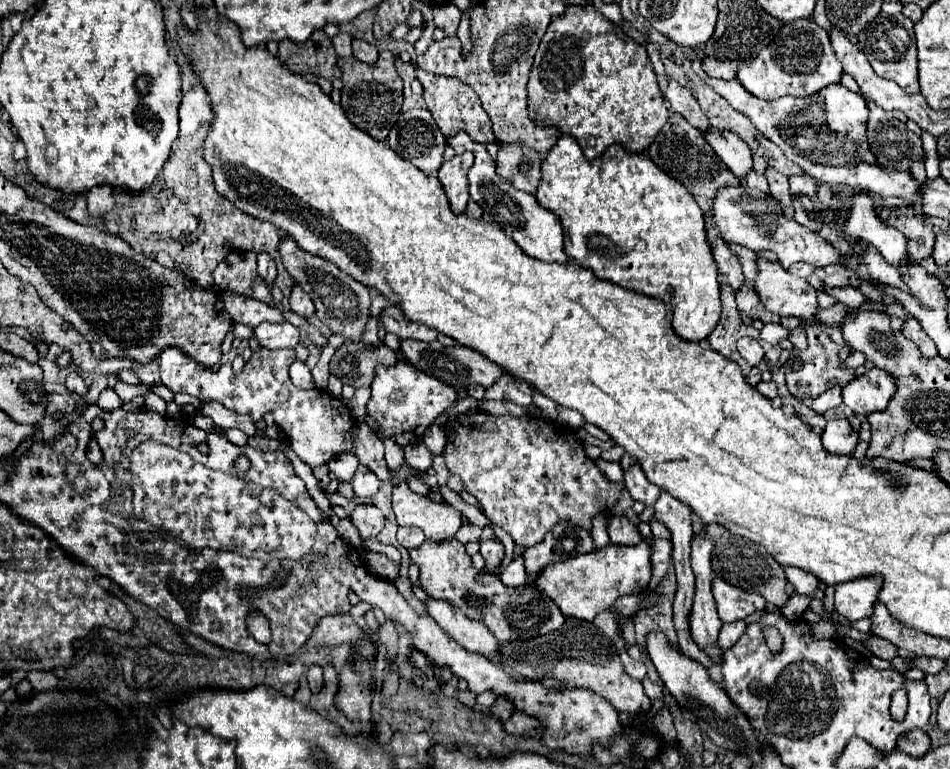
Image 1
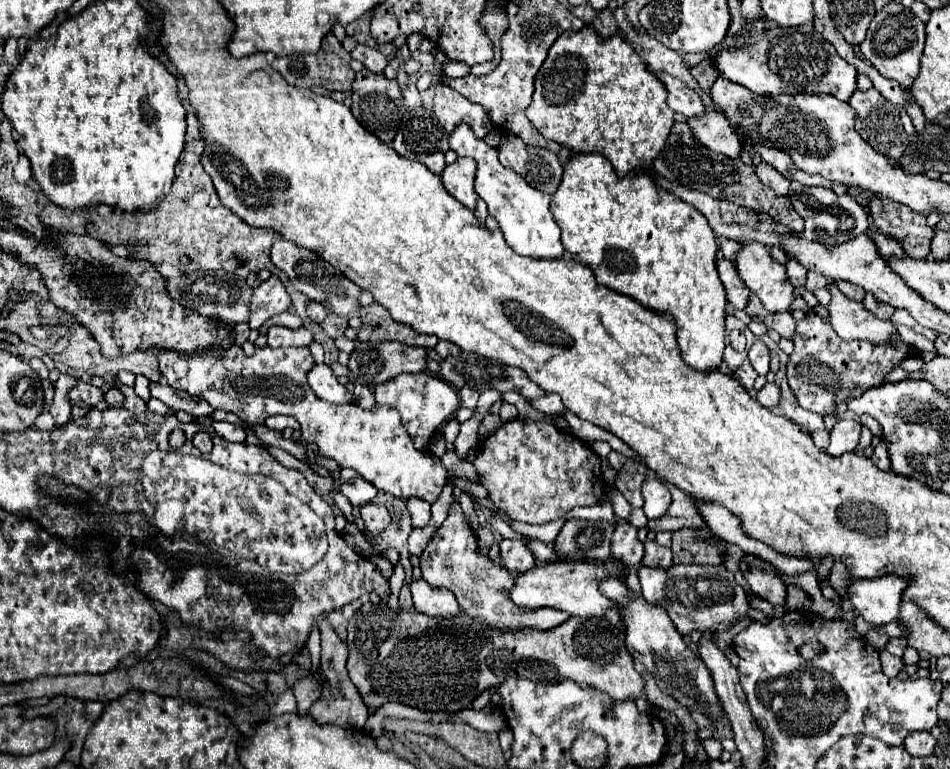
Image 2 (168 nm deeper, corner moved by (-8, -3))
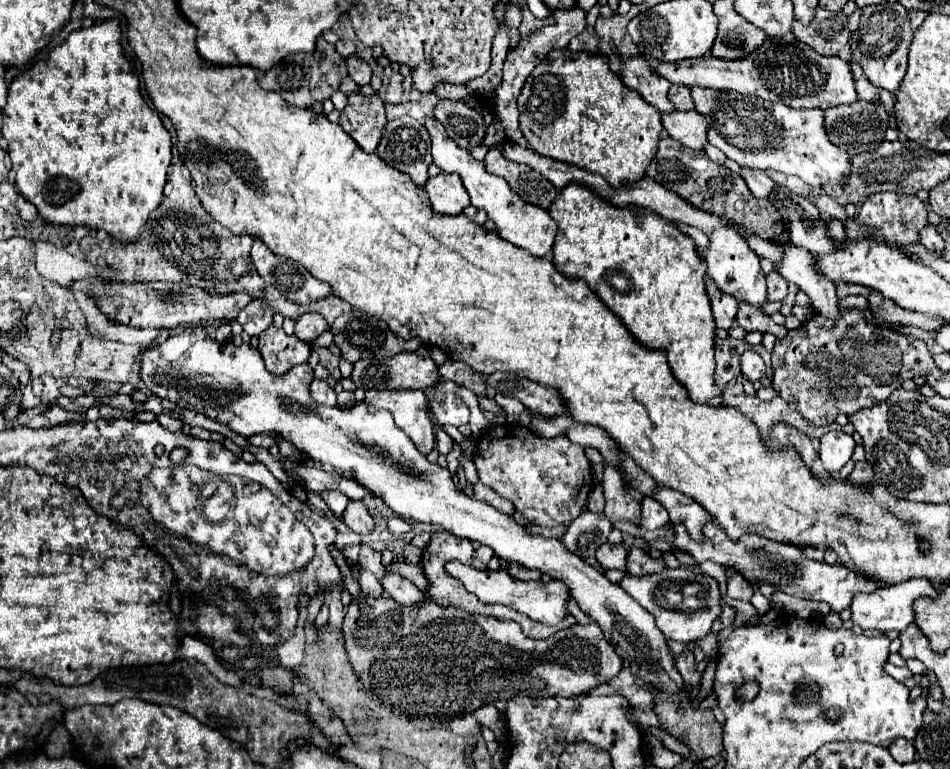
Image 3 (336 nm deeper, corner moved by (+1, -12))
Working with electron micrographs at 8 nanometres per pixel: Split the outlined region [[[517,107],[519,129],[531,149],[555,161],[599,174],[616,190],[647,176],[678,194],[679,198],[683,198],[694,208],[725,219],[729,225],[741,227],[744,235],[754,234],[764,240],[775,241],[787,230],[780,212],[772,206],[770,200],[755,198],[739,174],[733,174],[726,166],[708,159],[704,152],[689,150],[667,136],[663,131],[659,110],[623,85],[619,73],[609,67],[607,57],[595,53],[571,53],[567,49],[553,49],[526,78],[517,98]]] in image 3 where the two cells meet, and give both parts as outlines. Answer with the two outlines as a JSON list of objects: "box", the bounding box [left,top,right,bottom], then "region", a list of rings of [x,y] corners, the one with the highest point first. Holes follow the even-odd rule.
[{"box":[517,49,664,190],"region":[[[553,49],[526,78],[517,98],[517,107],[519,129],[531,149],[555,161],[599,174],[616,190],[646,177],[648,166],[659,146],[661,133],[664,132],[659,110],[643,101],[635,91],[627,89],[619,79],[619,73],[609,67],[607,57],[595,53],[571,53],[567,49]]]},{"box":[646,132,787,241],"region":[[[665,132],[661,133],[659,146],[646,176],[678,194],[679,198],[694,208],[725,219],[729,225],[741,227],[744,235],[754,234],[764,240],[775,241],[787,230],[780,212],[772,206],[770,200],[755,198],[739,174],[733,174],[726,166],[708,159],[704,152],[687,149]]]}]

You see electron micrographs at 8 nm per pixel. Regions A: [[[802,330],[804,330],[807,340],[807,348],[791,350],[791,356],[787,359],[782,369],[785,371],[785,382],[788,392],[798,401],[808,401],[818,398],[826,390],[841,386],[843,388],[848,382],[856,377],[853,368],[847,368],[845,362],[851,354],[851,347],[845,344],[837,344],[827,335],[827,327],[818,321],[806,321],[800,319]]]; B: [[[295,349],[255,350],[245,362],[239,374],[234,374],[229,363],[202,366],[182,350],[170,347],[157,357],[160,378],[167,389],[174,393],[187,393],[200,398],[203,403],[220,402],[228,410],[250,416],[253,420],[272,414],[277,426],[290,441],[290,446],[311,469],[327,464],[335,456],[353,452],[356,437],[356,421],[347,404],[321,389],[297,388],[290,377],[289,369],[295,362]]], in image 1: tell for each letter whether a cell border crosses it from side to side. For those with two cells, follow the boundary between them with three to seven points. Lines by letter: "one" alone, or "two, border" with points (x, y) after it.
A: one
B: one

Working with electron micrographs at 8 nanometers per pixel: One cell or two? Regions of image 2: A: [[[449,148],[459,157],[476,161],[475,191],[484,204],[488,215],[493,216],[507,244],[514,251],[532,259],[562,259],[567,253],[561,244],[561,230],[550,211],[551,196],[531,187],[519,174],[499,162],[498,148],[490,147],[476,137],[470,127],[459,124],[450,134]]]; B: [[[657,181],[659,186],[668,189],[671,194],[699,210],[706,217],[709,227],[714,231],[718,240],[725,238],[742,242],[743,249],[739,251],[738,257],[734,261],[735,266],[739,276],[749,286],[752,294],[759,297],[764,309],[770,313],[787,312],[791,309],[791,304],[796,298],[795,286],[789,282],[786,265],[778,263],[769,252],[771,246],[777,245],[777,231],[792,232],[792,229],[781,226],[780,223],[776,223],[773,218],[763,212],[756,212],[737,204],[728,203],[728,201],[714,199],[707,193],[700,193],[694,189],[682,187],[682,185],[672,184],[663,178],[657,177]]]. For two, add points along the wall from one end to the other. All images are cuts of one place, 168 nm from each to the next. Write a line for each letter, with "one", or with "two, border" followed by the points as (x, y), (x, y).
A: one
B: two, border (742, 242), (744, 240), (754, 240), (770, 246)

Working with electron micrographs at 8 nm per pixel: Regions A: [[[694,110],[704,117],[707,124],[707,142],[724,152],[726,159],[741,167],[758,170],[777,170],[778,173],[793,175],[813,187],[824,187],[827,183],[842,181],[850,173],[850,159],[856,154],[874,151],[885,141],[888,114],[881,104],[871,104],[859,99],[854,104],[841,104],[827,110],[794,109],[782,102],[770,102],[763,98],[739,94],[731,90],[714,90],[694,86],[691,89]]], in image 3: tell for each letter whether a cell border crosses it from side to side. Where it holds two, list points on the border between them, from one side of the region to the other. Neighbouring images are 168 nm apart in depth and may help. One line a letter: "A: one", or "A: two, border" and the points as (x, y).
A: two, border (824, 111), (822, 120), (826, 136), (851, 156)

